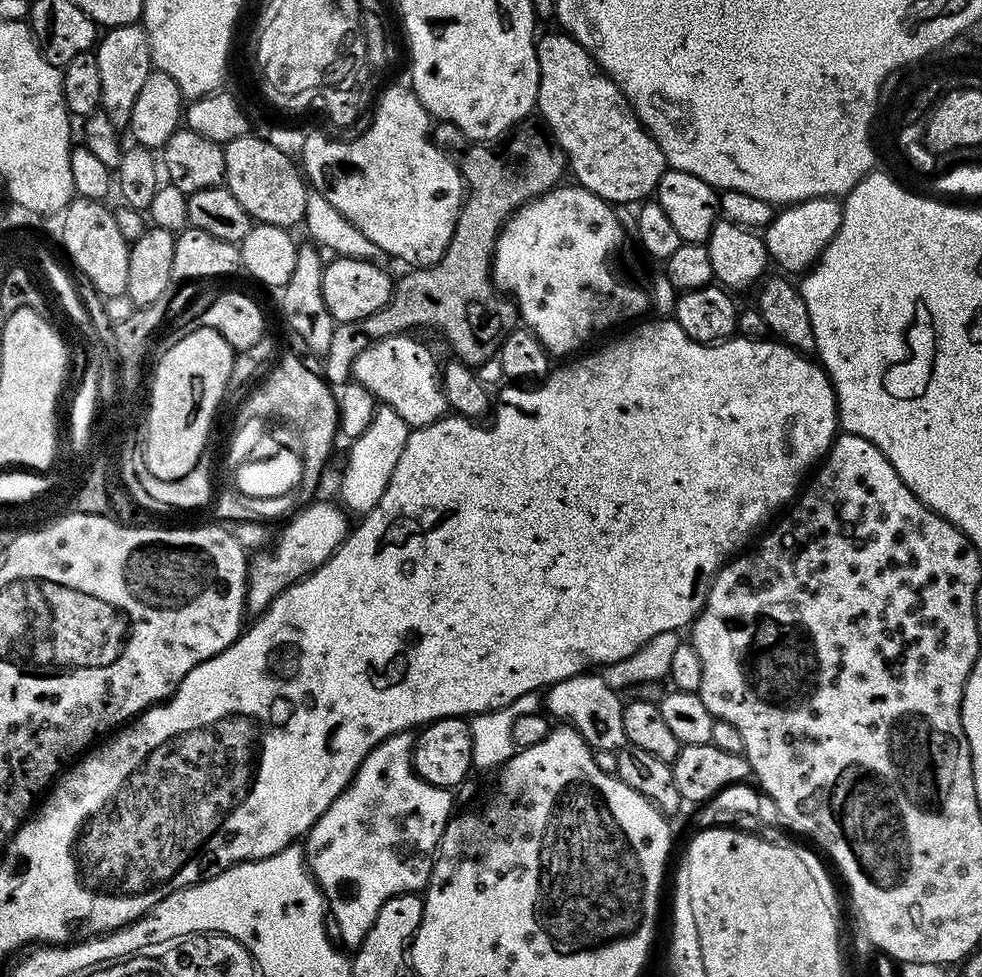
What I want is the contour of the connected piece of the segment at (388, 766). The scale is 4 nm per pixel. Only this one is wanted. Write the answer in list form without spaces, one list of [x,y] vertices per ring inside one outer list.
[[[411,731],[399,732],[383,740],[358,766],[352,780],[330,802],[330,806],[314,822],[314,826],[302,844],[308,871],[320,886],[324,895],[330,920],[336,923],[340,936],[352,950],[359,948],[366,934],[374,926],[378,910],[395,896],[407,892],[423,893],[432,877],[432,864],[436,860],[436,847],[440,845],[442,834],[448,821],[454,815],[453,793],[447,788],[439,788],[426,782],[412,765],[414,736]]]

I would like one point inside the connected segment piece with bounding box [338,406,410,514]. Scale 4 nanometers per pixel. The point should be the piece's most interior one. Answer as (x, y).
(374, 454)

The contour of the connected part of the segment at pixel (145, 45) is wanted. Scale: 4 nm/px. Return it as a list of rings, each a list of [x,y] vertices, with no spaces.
[[[137,23],[109,29],[97,43],[95,53],[102,74],[101,109],[116,129],[125,131],[132,123],[134,102],[154,68],[147,29]]]

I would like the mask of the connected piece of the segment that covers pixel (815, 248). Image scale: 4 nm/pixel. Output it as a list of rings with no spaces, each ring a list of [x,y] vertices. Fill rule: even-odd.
[[[819,196],[813,200],[804,200],[801,204],[789,204],[781,207],[777,212],[780,213],[768,224],[768,232],[763,233],[764,245],[768,248],[769,257],[775,263],[777,260],[785,268],[781,268],[785,273],[793,274],[792,272],[797,272],[797,274],[803,274],[820,259],[820,255],[824,253],[824,248],[838,234],[838,226],[844,217],[841,201],[831,196]]]

